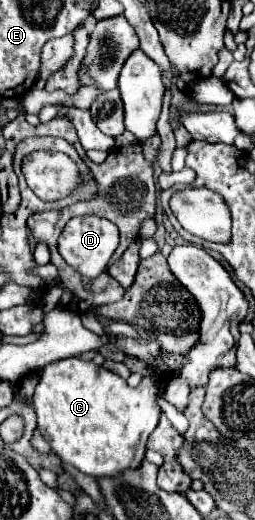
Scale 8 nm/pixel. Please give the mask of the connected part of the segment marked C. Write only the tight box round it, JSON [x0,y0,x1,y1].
[33,357,161,477]

